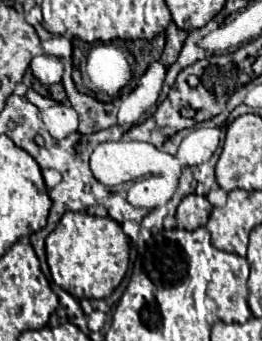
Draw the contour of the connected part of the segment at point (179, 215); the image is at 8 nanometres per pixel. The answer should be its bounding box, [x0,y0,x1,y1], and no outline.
[176,193,213,231]

